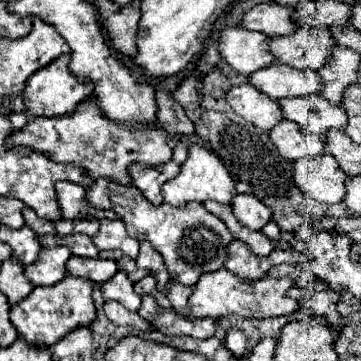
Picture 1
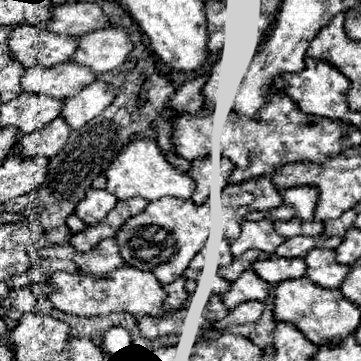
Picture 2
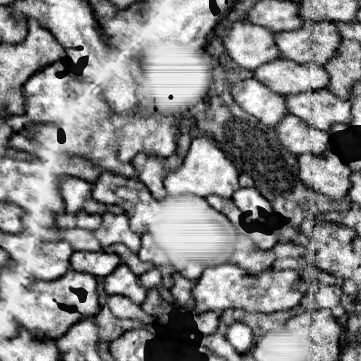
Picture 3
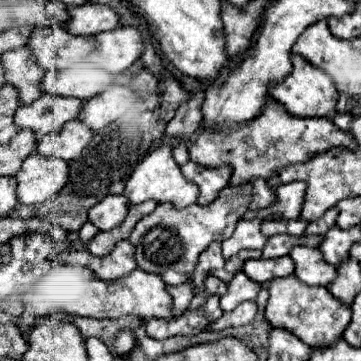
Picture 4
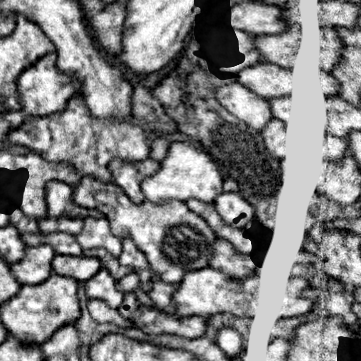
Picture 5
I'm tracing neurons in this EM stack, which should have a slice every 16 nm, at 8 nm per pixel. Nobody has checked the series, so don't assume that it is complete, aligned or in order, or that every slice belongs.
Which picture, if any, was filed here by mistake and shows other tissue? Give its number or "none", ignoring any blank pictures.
none

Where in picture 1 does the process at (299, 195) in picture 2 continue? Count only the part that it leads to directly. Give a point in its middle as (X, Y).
(71, 198)

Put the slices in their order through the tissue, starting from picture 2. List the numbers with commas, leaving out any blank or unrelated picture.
2, 3, 5, 1, 4

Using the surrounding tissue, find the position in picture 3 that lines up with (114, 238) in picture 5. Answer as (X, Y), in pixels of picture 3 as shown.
(133, 234)

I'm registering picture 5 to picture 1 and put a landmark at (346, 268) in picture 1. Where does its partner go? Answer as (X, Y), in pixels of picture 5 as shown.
(358, 269)

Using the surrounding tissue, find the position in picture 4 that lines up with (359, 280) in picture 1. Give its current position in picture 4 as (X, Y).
(1, 280)

